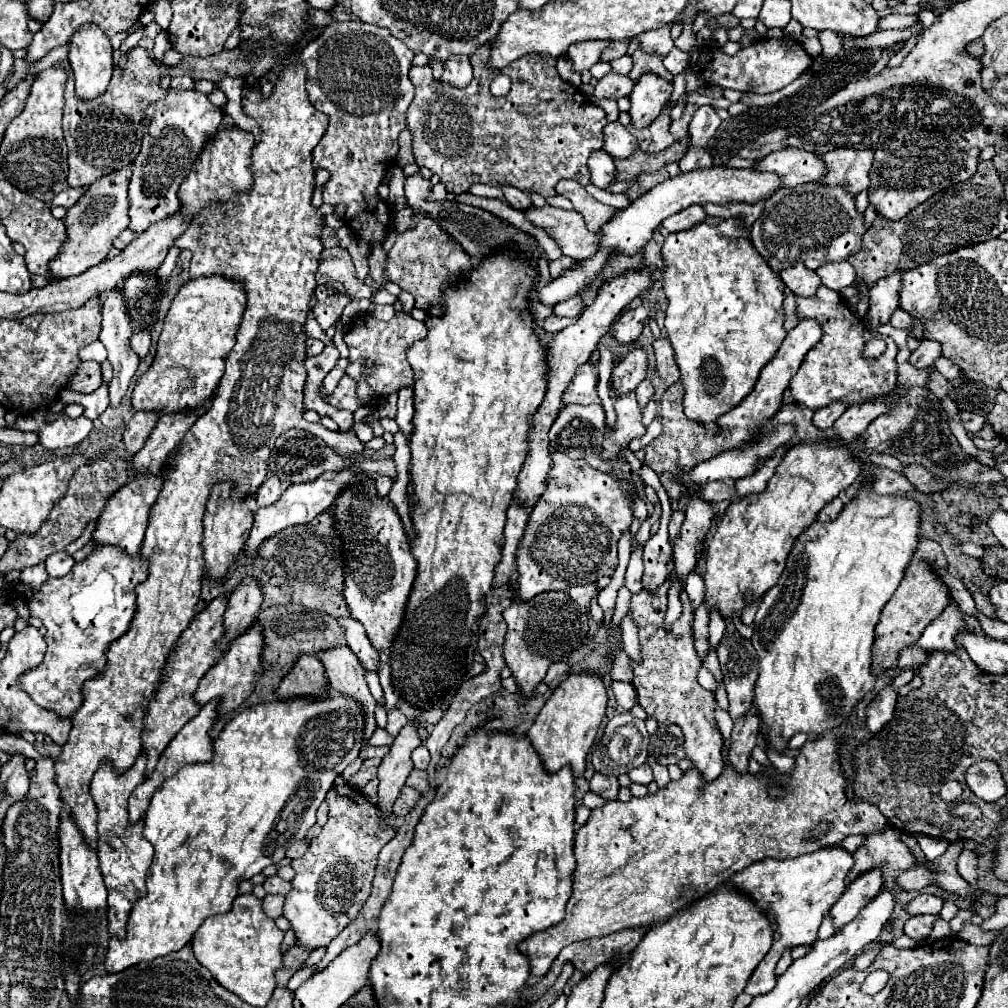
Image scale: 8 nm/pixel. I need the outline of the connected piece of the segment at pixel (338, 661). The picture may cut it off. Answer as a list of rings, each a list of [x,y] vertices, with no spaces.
[[[339,647],[331,651],[323,651],[319,659],[325,665],[327,679],[331,683],[331,689],[345,697],[353,697],[363,715],[365,715],[365,727],[363,727],[363,745],[369,741],[373,731],[377,729],[375,725],[375,699],[369,693],[367,681],[365,681],[365,671],[355,657],[355,653],[349,647]]]

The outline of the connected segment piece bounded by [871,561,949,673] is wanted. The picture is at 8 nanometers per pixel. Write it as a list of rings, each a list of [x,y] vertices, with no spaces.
[[[913,561],[903,575],[903,581],[899,583],[899,589],[895,589],[889,603],[883,607],[881,619],[875,627],[875,641],[873,641],[873,673],[883,673],[891,669],[897,663],[899,651],[903,651],[909,645],[915,645],[919,635],[925,631],[925,627],[937,619],[943,609],[949,605],[949,589],[943,585],[943,581],[929,571],[927,561]]]

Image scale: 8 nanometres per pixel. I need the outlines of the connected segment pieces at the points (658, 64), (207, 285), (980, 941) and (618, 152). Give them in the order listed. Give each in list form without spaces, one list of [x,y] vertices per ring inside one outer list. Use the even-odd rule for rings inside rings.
[[[635,51],[633,55],[633,69],[629,73],[631,81],[637,81],[639,75],[647,73],[647,71],[655,71],[659,75],[663,75],[665,80],[673,84],[673,77],[671,73],[663,67],[663,59],[659,59],[659,55],[643,55],[643,51]]]
[[[219,275],[197,277],[197,279],[187,281],[179,289],[179,293],[173,299],[173,305],[167,313],[163,333],[159,337],[155,361],[147,369],[147,373],[141,375],[141,379],[135,385],[135,391],[131,397],[133,409],[135,411],[157,411],[159,415],[167,415],[167,413],[183,411],[183,409],[197,407],[197,405],[209,401],[223,375],[223,367],[225,367],[223,357],[227,357],[235,345],[235,333],[239,329],[239,323],[241,323],[241,317],[245,311],[245,303],[247,303],[247,295],[239,281],[219,277]]]
[[[965,923],[957,937],[963,939],[963,941],[969,941],[973,945],[991,945],[991,941],[995,939],[995,935],[997,933],[985,933],[985,931],[981,931],[981,927],[971,925],[971,923]]]
[[[619,121],[609,123],[605,127],[605,151],[613,157],[613,159],[627,159],[635,153],[635,149],[639,147],[635,135],[625,129]]]

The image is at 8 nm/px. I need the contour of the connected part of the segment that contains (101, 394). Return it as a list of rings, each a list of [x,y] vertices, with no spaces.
[[[105,385],[101,389],[97,389],[95,393],[89,393],[89,395],[85,395],[85,393],[73,393],[69,389],[63,389],[59,393],[59,397],[61,397],[61,401],[65,405],[69,405],[69,403],[83,405],[85,407],[85,417],[91,419],[91,421],[95,421],[109,407],[109,395],[107,395],[107,387]]]

